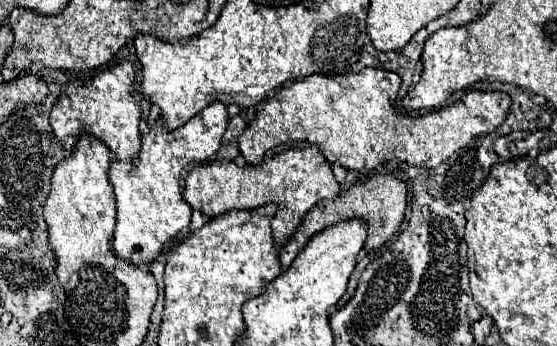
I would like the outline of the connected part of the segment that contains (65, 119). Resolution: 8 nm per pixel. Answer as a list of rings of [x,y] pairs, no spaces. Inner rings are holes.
[[[122,58],[112,68],[102,70],[100,74],[80,82],[72,80],[62,86],[62,94],[56,100],[52,112],[50,112],[50,126],[56,134],[56,138],[62,142],[64,148],[72,150],[76,146],[76,138],[82,132],[94,134],[100,138],[112,154],[122,160],[134,160],[140,150],[140,104],[134,100],[132,90],[136,82],[136,64],[128,58]]]

